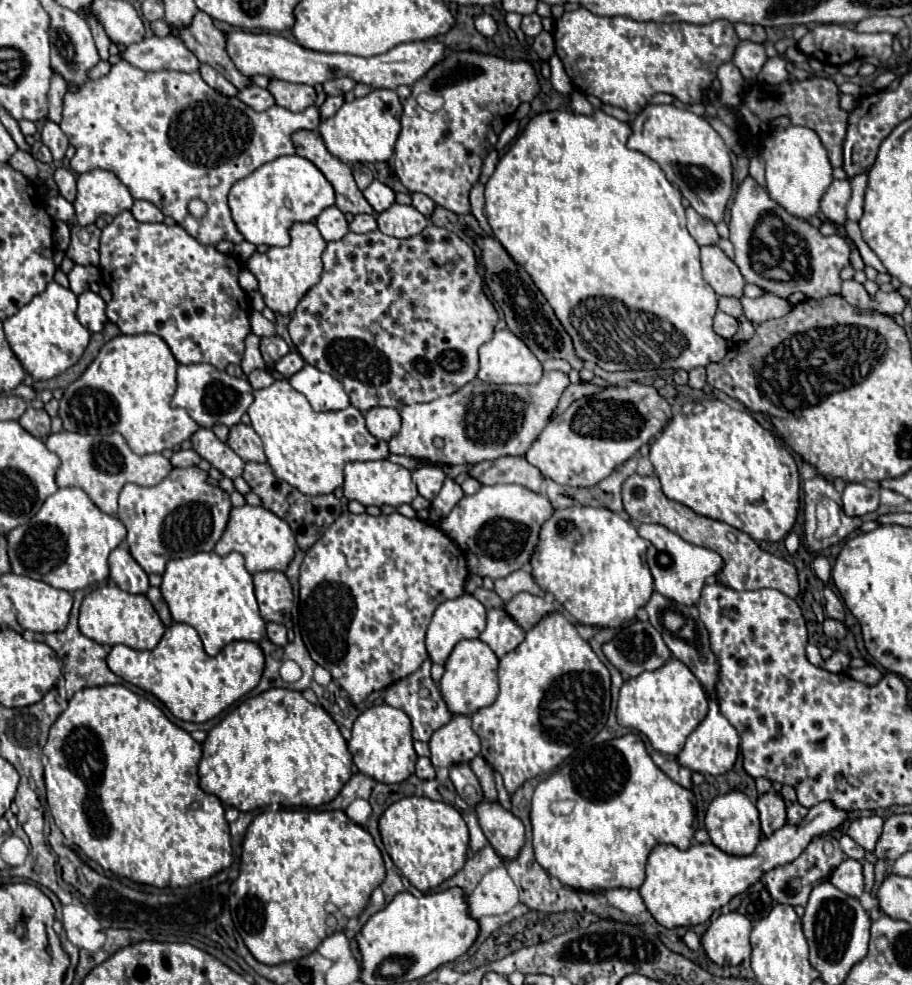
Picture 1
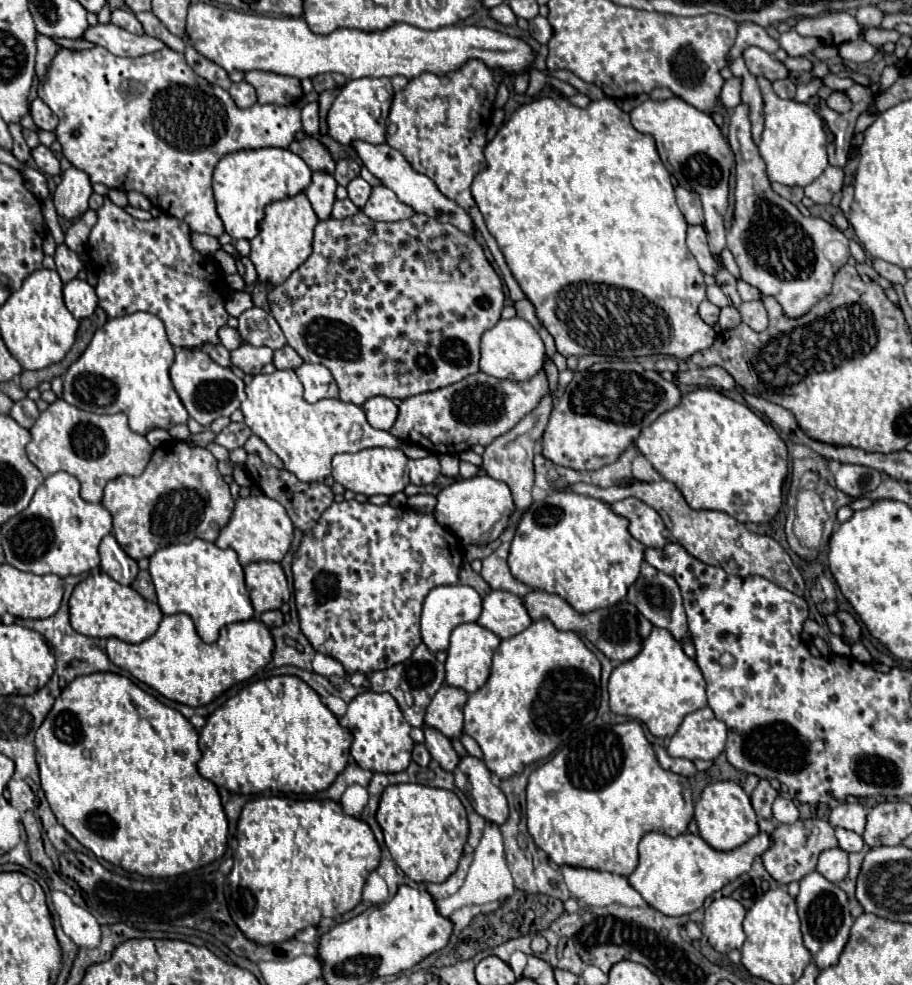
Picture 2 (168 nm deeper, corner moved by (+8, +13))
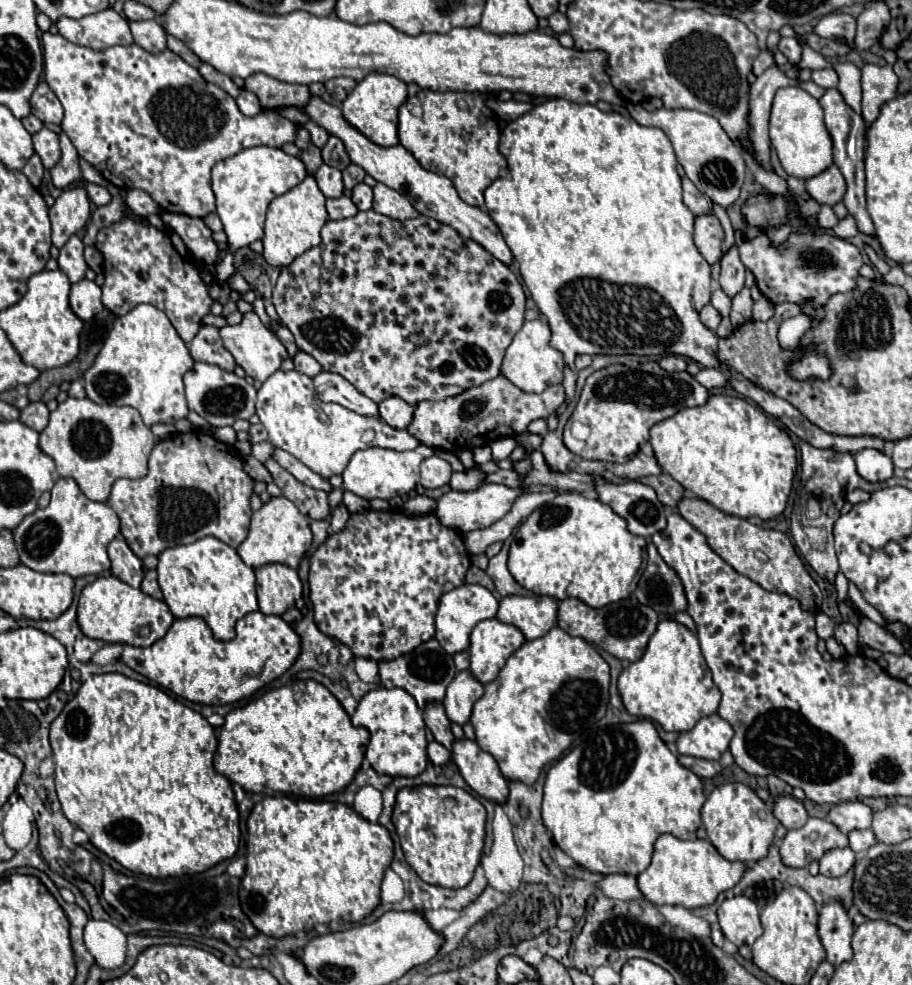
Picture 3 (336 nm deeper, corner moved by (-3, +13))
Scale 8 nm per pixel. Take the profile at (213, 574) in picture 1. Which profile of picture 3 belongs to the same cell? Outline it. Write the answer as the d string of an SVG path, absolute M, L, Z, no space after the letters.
M203 537L191 545L177 545L159 555L159 585L171 613L181 617L201 617L221 641L235 637L235 623L259 609L255 595L255 571L247 567L237 551L215 537Z

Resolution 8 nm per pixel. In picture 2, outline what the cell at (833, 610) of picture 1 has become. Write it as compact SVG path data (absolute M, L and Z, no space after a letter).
M838 611L836 617L840 619L842 623L842 639L846 643L858 643L860 637L862 637L862 631L860 631L860 625L856 623L856 619L850 615L850 613L844 613L844 611Z

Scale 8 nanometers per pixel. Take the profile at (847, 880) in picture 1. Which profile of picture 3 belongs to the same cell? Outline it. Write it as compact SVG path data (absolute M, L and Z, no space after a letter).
M831 849L819 861L819 873L825 877L841 877L855 865L855 853L845 849Z

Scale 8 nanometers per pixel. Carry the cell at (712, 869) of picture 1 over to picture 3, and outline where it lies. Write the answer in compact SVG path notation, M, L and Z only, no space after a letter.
M665 833L655 841L653 861L643 873L639 873L637 881L641 893L653 905L679 905L685 909L699 909L713 905L719 893L733 889L745 871L747 863L727 861L707 839L681 841L675 835Z

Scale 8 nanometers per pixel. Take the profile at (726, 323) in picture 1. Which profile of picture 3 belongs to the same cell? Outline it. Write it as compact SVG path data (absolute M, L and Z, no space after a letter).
M705 305L699 315L701 315L701 321L703 321L711 331L715 331L717 325L721 323L721 315L719 315L719 311L717 311L713 305Z

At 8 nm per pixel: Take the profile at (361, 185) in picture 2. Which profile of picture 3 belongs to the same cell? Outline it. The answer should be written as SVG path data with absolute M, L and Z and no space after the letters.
M359 183L353 187L353 203L359 207L359 211L367 211L373 207L373 189L365 183Z

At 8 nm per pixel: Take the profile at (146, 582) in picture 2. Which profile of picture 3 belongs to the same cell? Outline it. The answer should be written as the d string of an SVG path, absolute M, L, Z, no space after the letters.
M147 571L147 573L145 573L145 579L143 579L143 583L141 583L141 589L143 589L147 595L155 597L155 599L163 599L161 587L159 587L159 583L157 583L157 571Z

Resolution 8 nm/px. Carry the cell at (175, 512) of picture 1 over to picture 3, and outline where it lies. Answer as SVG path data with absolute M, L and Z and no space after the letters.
M203 431L175 435L157 441L149 457L149 473L143 479L119 479L115 481L107 505L121 519L121 535L125 537L131 551L143 559L147 555L159 555L163 549L177 547L183 543L193 543L207 535L237 547L249 531L251 507L249 497L253 493L253 479L243 471L243 461L239 451L227 447L225 443L213 439Z

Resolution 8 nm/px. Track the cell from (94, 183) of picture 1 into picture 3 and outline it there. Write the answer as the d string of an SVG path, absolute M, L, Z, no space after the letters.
M83 185L67 187L57 197L55 205L49 209L49 219L53 225L53 245L63 247L67 239L81 231L91 217L89 193Z

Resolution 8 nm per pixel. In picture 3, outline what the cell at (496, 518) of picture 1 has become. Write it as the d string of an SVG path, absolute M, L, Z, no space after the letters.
M493 483L481 485L481 487L471 489L471 491L449 491L437 501L435 515L439 517L439 521L443 525L457 529L461 533L469 533L469 531L475 531L475 529L491 527L495 521L503 519L511 511L517 495L519 495L517 489L511 489L511 487L505 487L505 485L493 485Z

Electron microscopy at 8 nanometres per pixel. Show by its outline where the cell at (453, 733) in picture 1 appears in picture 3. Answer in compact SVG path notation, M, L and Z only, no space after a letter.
M461 671L447 687L447 695L443 699L443 707L447 717L457 723L465 725L471 717L473 703L483 695L483 685L469 673Z

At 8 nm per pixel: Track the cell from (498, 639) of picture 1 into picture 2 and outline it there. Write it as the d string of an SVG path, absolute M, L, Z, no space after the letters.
M490 591L484 597L484 609L478 619L478 625L490 629L502 639L514 637L528 629L532 623L522 597L506 591Z

